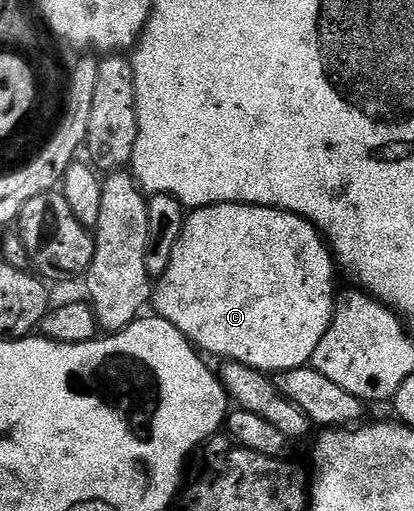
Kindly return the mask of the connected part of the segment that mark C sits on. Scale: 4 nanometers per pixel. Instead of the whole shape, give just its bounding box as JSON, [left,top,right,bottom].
[155,204,338,374]

